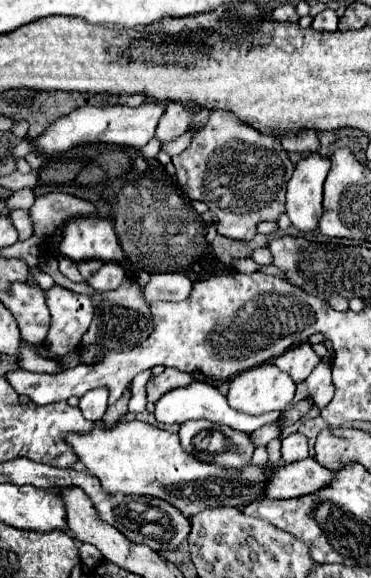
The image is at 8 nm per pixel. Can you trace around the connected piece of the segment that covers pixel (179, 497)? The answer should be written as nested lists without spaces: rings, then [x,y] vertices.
[[[95,420],[91,432],[67,432],[67,444],[71,444],[87,472],[101,482],[103,492],[161,498],[173,504],[183,516],[193,516],[205,508],[217,506],[239,508],[241,504],[263,496],[265,466],[249,464],[239,472],[199,462],[181,448],[177,434],[147,422],[131,420],[105,426],[103,420]]]

